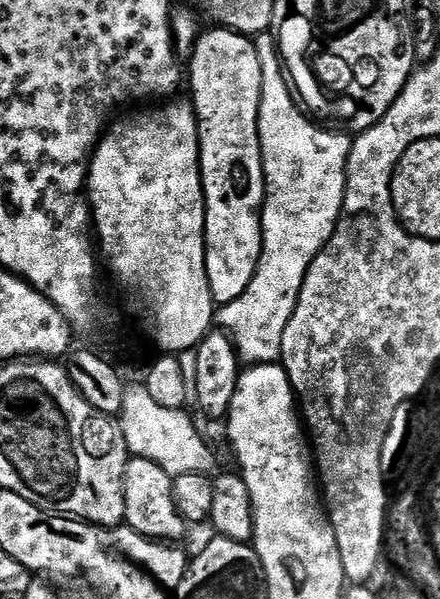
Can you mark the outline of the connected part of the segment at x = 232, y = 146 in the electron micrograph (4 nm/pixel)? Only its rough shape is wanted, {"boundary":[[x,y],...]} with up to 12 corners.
{"boundary":[[238,31],[190,52],[205,269],[216,304],[263,252],[261,57]]}

